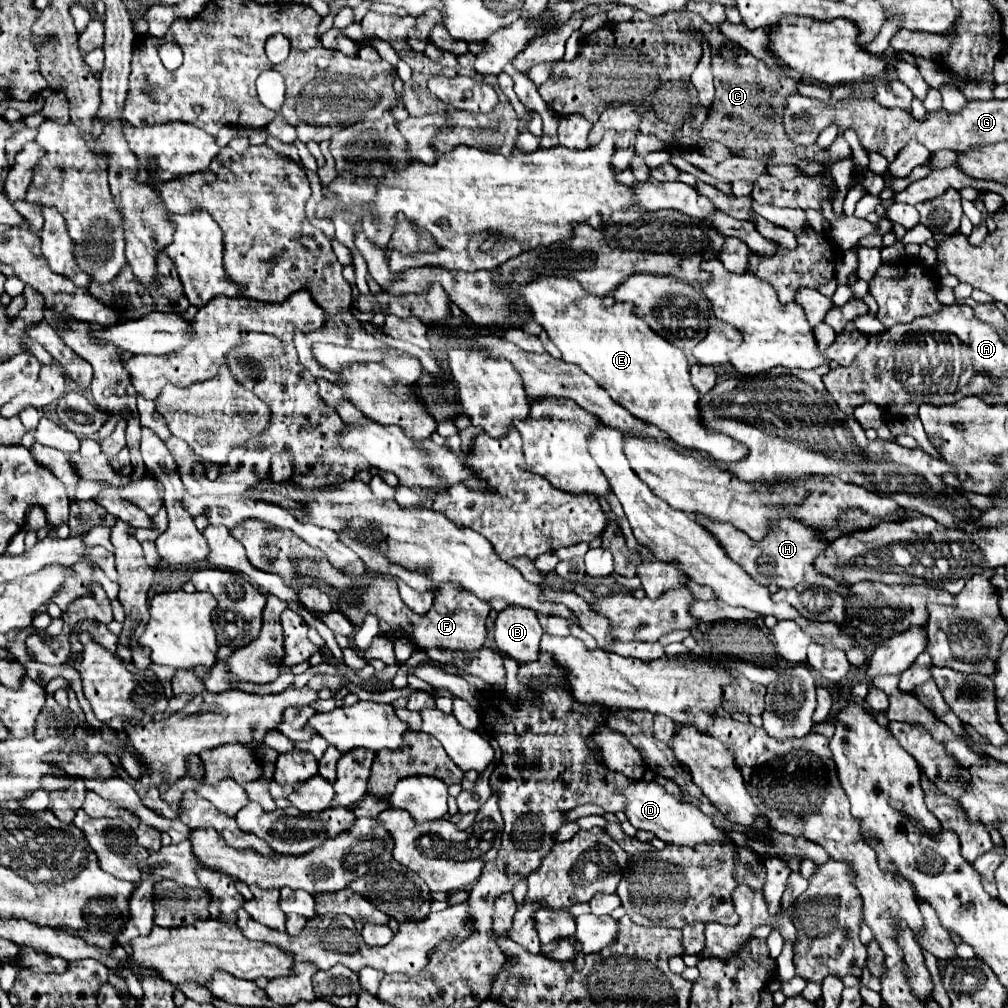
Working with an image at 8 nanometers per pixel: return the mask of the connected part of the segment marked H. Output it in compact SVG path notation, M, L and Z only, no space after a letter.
M705 517L705 527L725 545L725 551L729 553L729 557L739 567L743 567L759 585L775 583L779 589L791 589L797 583L811 583L811 585L827 587L831 591L839 593L841 597L851 597L849 585L835 581L833 577L825 575L823 571L819 571L815 567L817 557L821 553L825 553L825 549L831 545L831 541L827 541L821 531L815 531L811 527L805 527L805 525L797 525L791 519L781 519L763 541L753 541L747 533L735 529L729 523L719 523L719 521Z

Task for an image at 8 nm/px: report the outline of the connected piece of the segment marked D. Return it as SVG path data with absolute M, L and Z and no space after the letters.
M639 781L633 787L627 787L623 791L625 801L627 801L627 819L629 823L639 829L639 831L649 831L655 837L663 839L665 843L671 845L687 845L687 847L695 847L699 843L731 843L727 839L727 835L719 829L715 829L715 825L711 823L711 817L707 817L705 813L701 813L695 805L687 803L687 801L679 801L673 795L665 793L663 787L659 787L657 783L643 783Z

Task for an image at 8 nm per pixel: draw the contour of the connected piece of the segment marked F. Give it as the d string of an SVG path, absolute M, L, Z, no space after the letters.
M385 575L371 577L371 583L365 587L357 587L357 599L347 599L345 595L339 597L337 609L355 625L363 625L365 615L375 615L379 619L381 635L387 637L407 637L413 639L421 649L441 647L451 651L475 651L483 647L487 631L485 631L485 619L491 611L491 605L487 601L479 601L473 593L457 587L455 593L451 593L451 585L445 585L437 591L437 597L433 601L433 607L427 615L417 615L415 611L407 609L403 605L397 585L389 585Z

